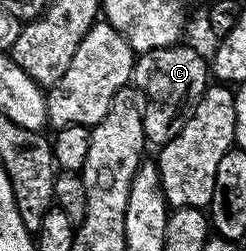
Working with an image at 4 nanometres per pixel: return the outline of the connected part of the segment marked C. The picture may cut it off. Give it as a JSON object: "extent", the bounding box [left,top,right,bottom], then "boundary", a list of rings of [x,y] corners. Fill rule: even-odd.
{"extent":[132,46,212,145],"boundary":[[[182,46],[143,51],[135,58],[132,83],[146,98],[142,124],[147,144],[161,145],[172,141],[172,137],[176,137],[176,133],[184,129],[188,117],[192,117],[196,105],[204,97],[211,82],[212,71],[208,66],[207,56],[205,59],[196,48]]]}

